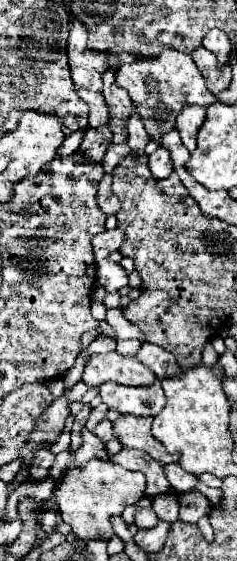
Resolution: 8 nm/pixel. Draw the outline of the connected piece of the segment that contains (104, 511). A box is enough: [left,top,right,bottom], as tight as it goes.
[55,458,145,540]

